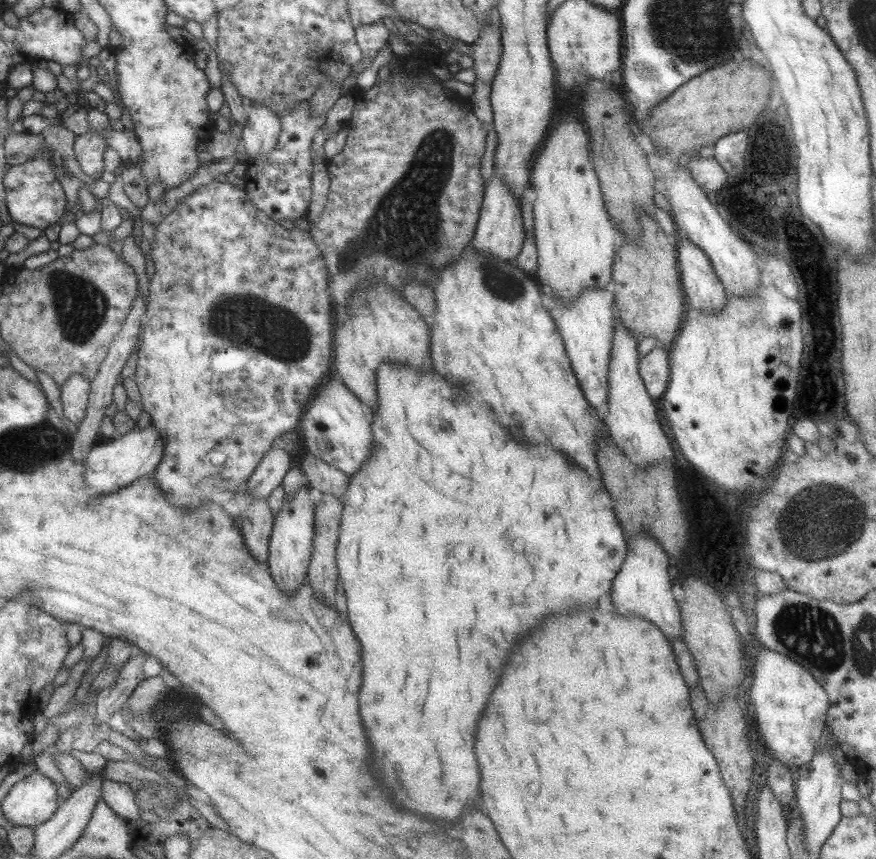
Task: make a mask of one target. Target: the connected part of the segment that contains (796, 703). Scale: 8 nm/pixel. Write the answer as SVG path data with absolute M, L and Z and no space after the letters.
M763 647L754 659L749 694L755 708L755 728L765 744L763 748L779 760L791 760L797 766L808 763L826 725L827 693L804 666L781 653Z

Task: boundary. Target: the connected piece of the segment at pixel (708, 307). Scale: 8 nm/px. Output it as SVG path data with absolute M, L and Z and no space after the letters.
M680 237L675 246L685 304L697 312L716 314L726 303L727 295L709 259L686 237Z

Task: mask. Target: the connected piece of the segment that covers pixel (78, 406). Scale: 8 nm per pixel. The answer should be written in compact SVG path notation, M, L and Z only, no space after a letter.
M72 374L58 387L61 396L63 416L77 425L86 414L87 403L89 402L90 381L80 374Z

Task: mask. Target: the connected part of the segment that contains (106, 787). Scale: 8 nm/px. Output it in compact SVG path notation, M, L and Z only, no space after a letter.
M104 778L102 780L101 798L105 800L115 814L131 821L138 819L140 810L135 802L130 784Z

